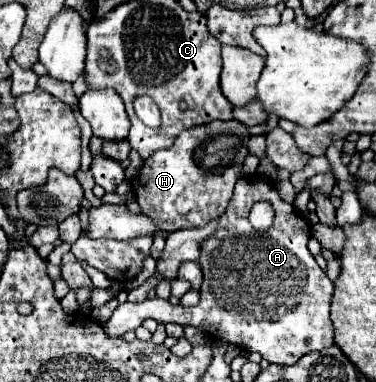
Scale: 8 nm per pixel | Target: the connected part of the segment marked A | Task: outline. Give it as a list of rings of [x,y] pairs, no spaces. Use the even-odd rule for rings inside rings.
[[[260,175],[242,177],[236,183],[226,213],[220,217],[220,231],[216,231],[204,245],[204,251],[200,251],[204,271],[200,303],[196,307],[176,305],[170,309],[164,299],[122,303],[110,321],[106,321],[104,331],[110,337],[122,337],[152,317],[158,323],[198,327],[212,339],[226,339],[236,347],[258,351],[270,363],[294,365],[302,355],[334,343],[334,327],[330,321],[334,283],[310,255],[306,247],[308,239],[308,221],[276,195],[272,183]],[[256,201],[270,201],[276,211],[274,225],[264,233],[254,229],[248,221],[248,213]]]

